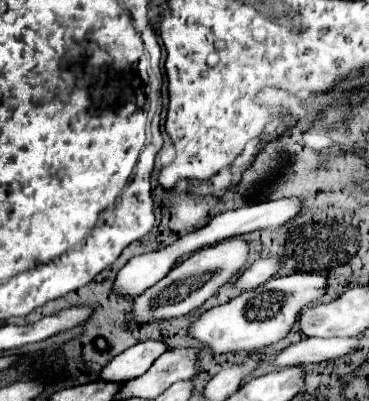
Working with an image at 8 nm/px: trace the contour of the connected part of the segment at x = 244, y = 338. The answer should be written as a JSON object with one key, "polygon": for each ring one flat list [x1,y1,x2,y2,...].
{"polygon":[[291,274,283,278,273,278,249,292,239,294,237,298,215,306,203,312,187,330,187,334,209,346,213,354,227,354,227,352,253,352,257,348,275,344,281,340,289,328,295,324,303,306,319,300,325,292,325,276,321,274]]}

